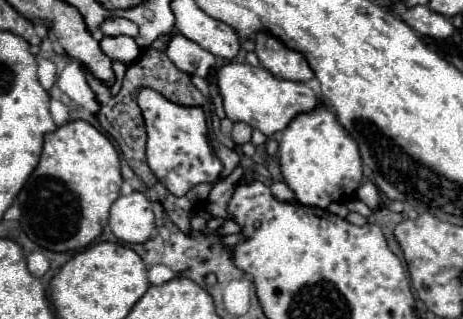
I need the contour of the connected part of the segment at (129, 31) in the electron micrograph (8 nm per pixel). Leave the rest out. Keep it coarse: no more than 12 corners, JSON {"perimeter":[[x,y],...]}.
{"perimeter":[[107,18],[101,32],[137,36],[137,26],[125,18]]}

